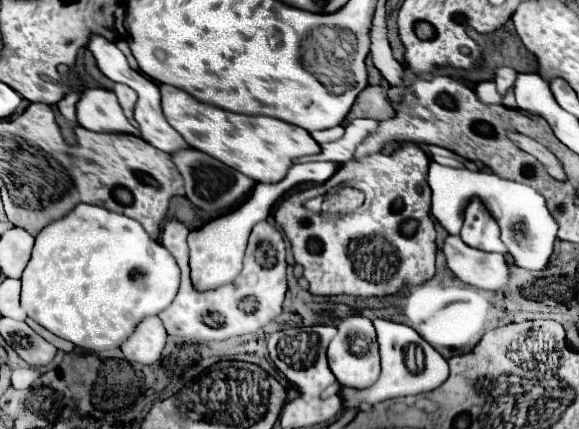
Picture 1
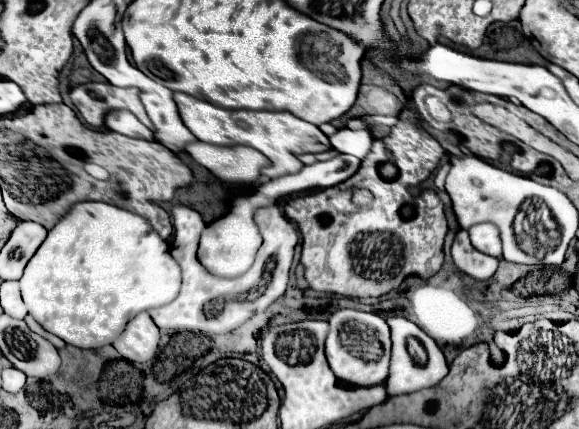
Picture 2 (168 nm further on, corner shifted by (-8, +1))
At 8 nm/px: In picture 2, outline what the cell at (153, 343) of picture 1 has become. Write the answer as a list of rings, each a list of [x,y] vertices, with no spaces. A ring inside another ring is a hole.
[[[140,312],[126,324],[126,330],[112,342],[112,346],[128,362],[148,362],[156,356],[158,342],[158,326],[148,316],[148,312]]]

